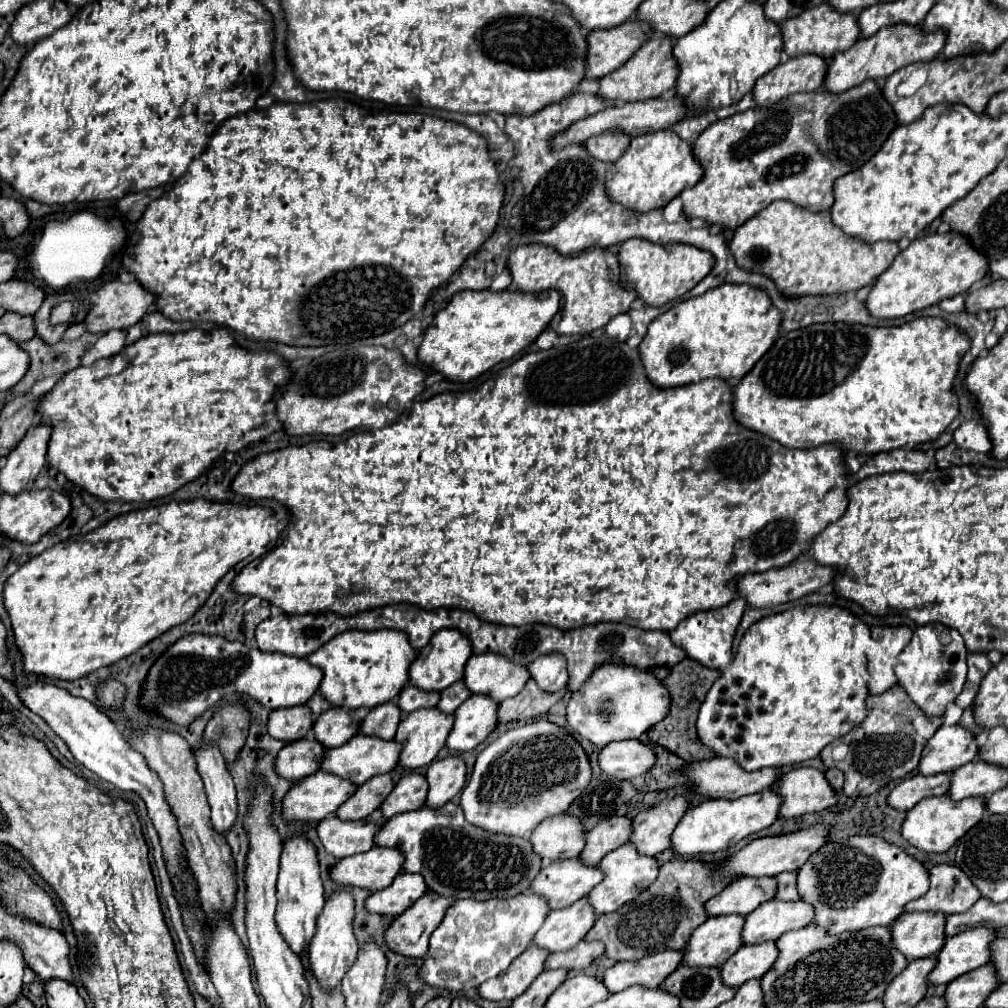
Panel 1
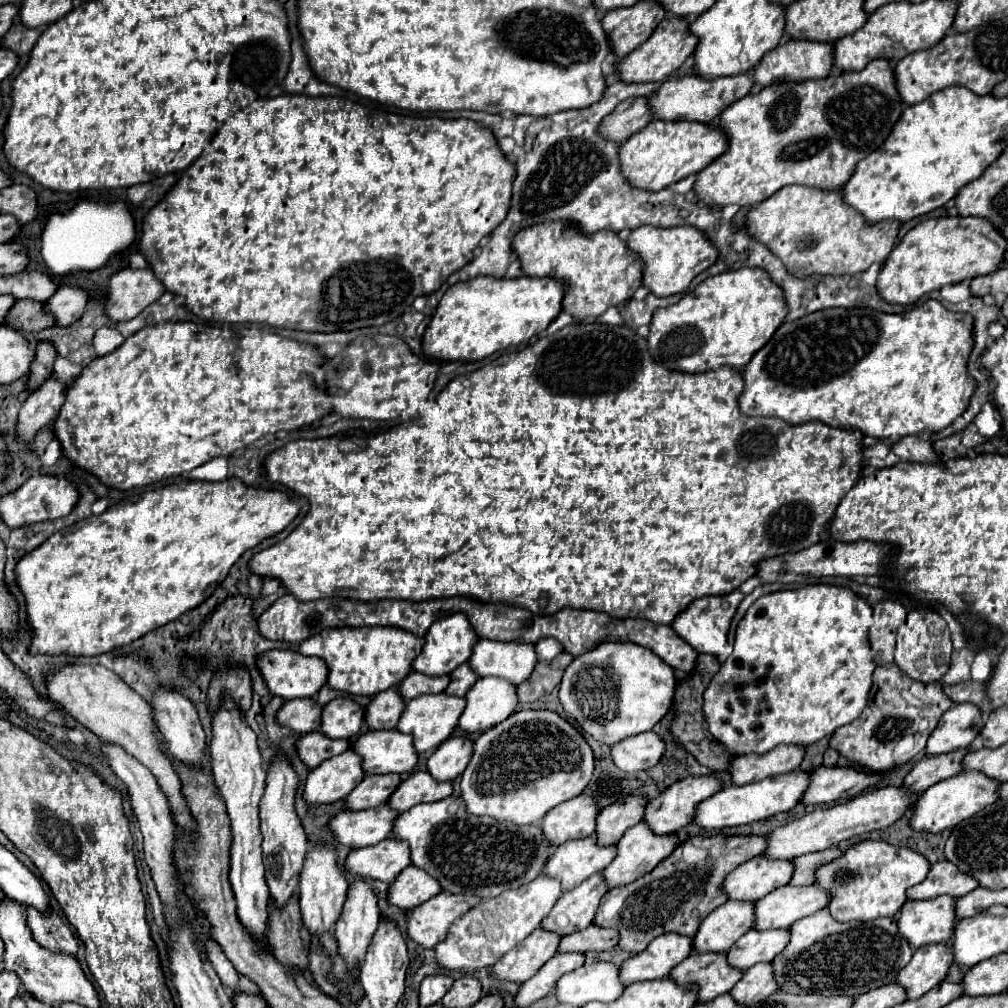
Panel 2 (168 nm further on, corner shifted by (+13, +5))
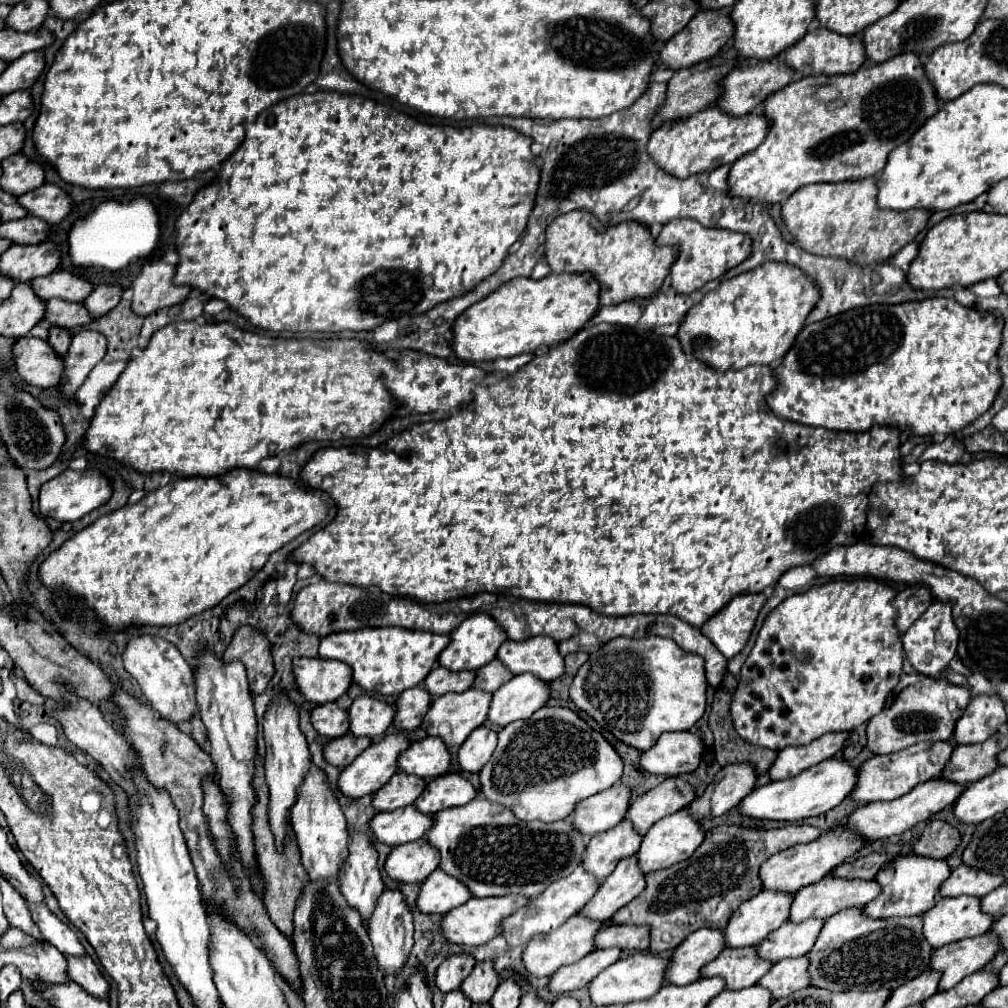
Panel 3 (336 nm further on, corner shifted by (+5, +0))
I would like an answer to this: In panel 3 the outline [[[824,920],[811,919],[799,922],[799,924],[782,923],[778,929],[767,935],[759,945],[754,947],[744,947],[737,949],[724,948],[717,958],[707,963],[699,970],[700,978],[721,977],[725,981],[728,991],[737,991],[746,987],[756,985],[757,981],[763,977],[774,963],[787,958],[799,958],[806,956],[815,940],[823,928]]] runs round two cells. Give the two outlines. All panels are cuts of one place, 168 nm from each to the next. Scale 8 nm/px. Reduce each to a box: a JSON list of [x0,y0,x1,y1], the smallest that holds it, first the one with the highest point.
[[755,919,824,963],[699,947,774,991]]

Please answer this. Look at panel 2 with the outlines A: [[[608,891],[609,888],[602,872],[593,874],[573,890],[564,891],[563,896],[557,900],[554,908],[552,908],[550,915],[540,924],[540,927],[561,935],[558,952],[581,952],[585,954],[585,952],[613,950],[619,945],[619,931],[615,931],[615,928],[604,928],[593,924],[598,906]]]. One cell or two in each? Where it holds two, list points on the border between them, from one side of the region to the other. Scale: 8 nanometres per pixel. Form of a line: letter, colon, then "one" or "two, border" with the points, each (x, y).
A: two, border (592, 923), (582, 929), (561, 936)

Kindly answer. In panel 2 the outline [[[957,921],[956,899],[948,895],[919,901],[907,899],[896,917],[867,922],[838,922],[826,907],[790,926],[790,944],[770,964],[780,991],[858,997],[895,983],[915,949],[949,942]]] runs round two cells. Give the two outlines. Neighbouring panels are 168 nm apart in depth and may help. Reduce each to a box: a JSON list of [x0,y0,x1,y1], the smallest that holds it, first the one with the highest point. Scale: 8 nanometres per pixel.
[[897,895,958,949],[770,907,915,997]]

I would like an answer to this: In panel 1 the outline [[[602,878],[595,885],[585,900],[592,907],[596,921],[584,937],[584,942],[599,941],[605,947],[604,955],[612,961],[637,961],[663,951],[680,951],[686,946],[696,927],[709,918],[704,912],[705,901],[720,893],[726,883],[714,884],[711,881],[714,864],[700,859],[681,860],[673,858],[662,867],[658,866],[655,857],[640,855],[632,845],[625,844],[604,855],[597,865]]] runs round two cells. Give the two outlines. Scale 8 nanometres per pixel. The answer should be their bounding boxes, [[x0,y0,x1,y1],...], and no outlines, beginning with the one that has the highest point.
[[585,844,659,918],[584,858,727,961]]

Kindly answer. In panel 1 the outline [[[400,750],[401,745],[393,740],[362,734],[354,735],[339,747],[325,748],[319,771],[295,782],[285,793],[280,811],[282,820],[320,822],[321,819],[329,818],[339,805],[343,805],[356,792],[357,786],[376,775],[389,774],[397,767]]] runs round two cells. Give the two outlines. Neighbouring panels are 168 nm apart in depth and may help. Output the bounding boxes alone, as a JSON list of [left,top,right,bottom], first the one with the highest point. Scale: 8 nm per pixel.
[[319,734,401,785],[280,771,357,822]]

